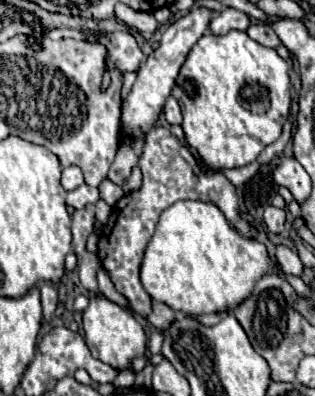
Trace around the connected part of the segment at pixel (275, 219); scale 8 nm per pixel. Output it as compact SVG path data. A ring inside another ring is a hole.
M268 205L264 209L264 223L266 223L268 231L282 233L284 231L284 223L286 223L286 211L284 209L278 209L274 205Z

